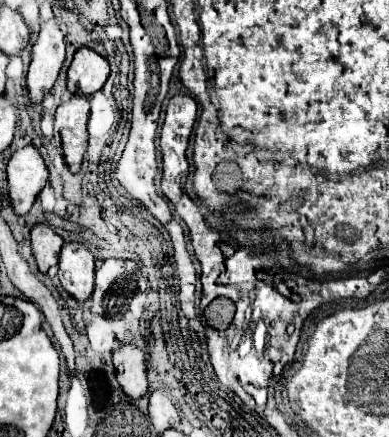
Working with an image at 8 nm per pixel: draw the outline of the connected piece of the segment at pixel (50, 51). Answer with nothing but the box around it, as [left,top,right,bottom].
[27,17,65,103]

